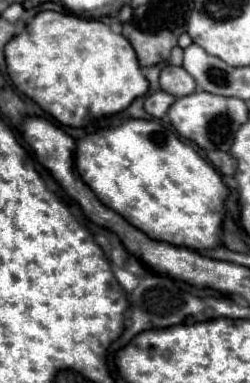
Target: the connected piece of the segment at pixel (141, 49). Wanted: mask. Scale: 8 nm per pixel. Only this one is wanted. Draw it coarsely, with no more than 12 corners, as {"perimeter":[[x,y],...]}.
{"perimeter":[[125,23],[141,67],[169,61],[177,35],[169,29],[143,33]]}

